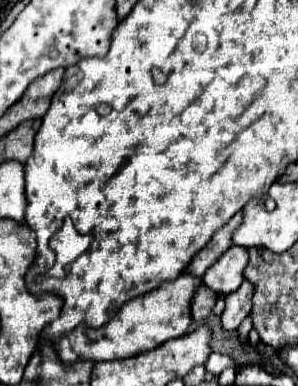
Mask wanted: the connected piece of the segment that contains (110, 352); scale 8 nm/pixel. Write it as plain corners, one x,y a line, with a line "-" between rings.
182,273
178,279
168,281
162,285
162,289
154,289
154,293
146,293
146,297
136,297
134,301
122,305
122,309
102,325
102,329
86,329
78,327
74,333
64,335
56,351
66,363
76,363
80,359
90,359
90,361
112,361
112,359
124,359
142,351
150,351
158,345
162,345
168,339
176,339
184,335
190,325
192,325
192,297
194,293
202,287
202,281
194,281
194,277
186,277

